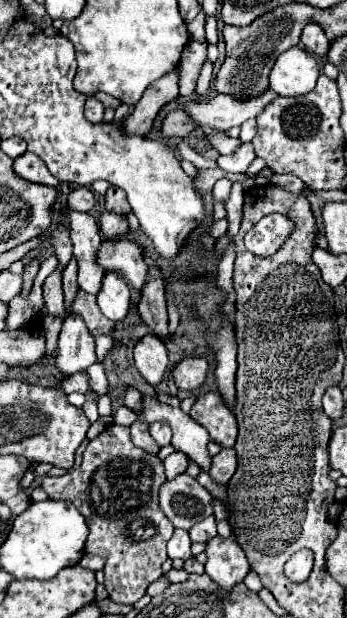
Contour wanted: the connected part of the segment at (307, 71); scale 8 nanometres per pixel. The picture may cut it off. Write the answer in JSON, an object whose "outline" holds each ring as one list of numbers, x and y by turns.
{"outline":[[293,46,277,58,269,74,269,88,279,96,301,96,315,88,317,76,319,68,315,58,307,50]]}

